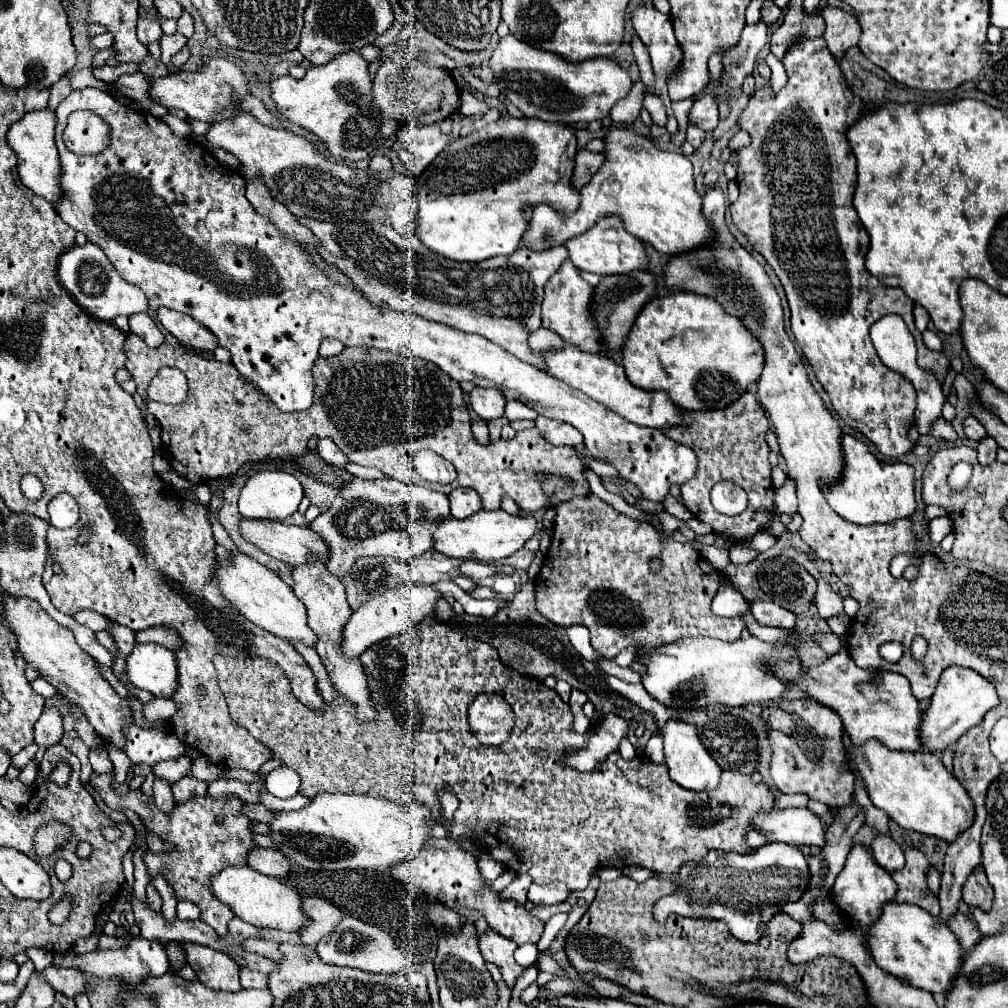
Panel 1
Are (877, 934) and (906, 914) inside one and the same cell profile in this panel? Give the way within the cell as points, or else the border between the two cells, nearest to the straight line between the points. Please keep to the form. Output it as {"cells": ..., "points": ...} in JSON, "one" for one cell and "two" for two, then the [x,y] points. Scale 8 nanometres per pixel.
{"cells":"one","points":[[903,928]]}

